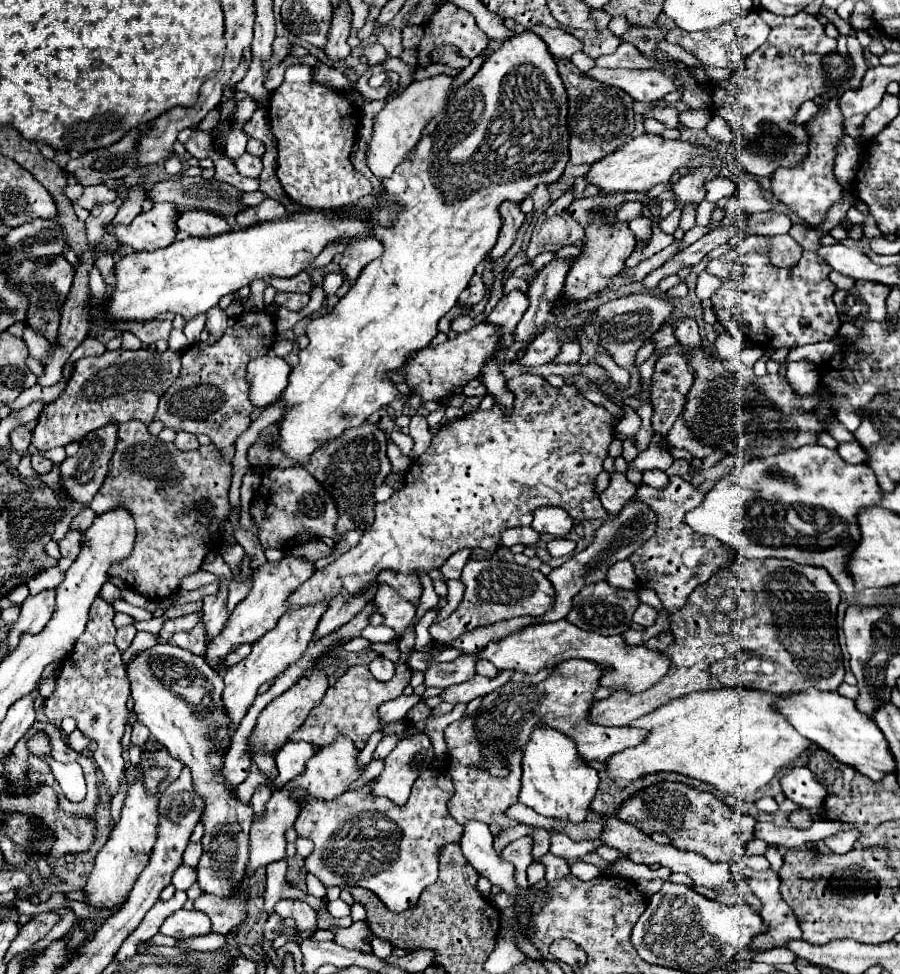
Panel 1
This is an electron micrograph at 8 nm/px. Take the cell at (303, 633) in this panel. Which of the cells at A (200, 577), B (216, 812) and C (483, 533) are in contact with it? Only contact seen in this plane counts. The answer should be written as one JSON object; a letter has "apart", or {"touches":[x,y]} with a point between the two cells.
{"A":"apart","B":{"touches":[221,695]},"C":{"touches":[309,605]}}

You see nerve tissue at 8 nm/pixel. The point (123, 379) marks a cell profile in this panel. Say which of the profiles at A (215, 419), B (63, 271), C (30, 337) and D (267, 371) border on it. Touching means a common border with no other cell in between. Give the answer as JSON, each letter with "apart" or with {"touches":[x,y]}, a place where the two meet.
{"A":{"touches":[169,386]},"B":"apart","C":"apart","D":"apart"}

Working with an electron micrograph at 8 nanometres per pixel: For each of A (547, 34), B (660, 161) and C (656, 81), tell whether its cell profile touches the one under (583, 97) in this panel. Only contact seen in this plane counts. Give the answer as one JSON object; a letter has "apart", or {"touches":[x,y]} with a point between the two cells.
{"A":{"touches":[563,57]},"B":{"touches":[611,153]},"C":{"touches":[610,85]}}

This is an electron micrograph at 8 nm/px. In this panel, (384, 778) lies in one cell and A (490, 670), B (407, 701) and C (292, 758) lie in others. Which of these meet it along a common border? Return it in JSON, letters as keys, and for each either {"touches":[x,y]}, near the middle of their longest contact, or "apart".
{"A":"apart","B":"apart","C":"apart"}

